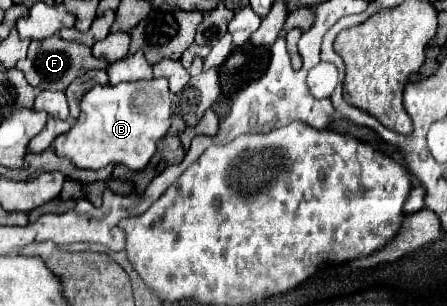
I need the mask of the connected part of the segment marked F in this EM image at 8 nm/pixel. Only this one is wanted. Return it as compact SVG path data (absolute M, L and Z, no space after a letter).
M52 36L46 40L32 40L30 48L28 48L28 56L24 60L20 60L16 64L16 68L20 72L24 72L30 86L34 86L38 92L42 92L42 90L66 90L66 86L72 80L76 80L78 76L82 76L86 70L106 68L106 60L94 58L92 50L84 44L66 42L60 36Z

